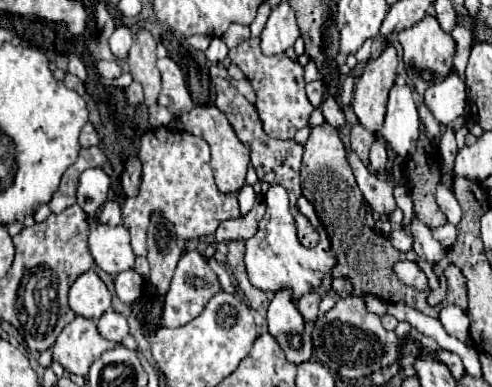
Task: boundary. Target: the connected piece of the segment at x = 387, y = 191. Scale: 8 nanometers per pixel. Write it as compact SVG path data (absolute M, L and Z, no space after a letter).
M348 152L348 162L356 176L358 188L364 200L372 206L372 210L378 214L392 214L396 210L396 202L392 196L394 186L386 180L380 180L376 174L368 172L368 168L362 164L362 160L354 152Z

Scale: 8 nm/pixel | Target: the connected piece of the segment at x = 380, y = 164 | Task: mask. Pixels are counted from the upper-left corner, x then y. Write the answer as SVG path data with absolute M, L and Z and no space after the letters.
M380 142L373 143L369 152L369 160L372 168L376 168L376 170L384 170L386 168L388 156L386 156L386 148Z

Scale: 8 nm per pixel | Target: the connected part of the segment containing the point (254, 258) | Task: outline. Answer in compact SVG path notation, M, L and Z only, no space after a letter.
M270 186L266 196L266 214L264 218L258 222L258 232L246 240L246 250L244 250L244 262L246 262L246 270L248 270L248 278L250 282L260 288L260 290L282 290L282 288L292 288L294 292L294 300L298 300L300 296L316 290L322 280L334 270L336 266L336 258L332 254L332 244L330 238L314 210L314 206L304 198L304 214L314 222L316 230L320 232L320 242L314 248L304 248L298 240L298 232L294 226L294 218L290 214L290 202L288 202L288 192L284 186Z

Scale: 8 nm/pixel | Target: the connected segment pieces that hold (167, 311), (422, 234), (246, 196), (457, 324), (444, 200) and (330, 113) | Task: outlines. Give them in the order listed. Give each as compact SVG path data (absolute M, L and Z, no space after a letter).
M186 252L176 270L174 270L174 276L172 276L172 282L170 282L170 288L164 296L164 312L162 312L162 326L168 326L168 328L178 328L178 326L184 326L188 324L190 320L194 320L202 310L204 306L208 304L208 300L218 292L222 290L220 288L220 282L218 282L218 276L210 270L210 266L206 264L206 260L196 252Z
M416 216L412 218L412 236L414 236L414 252L422 260L426 260L430 264L438 264L446 256L444 246L432 238L430 228L426 224L422 224L420 220L416 220Z
M244 184L242 190L238 190L238 200L240 200L240 212L246 214L252 210L254 206L254 200L256 200L256 194L254 194L254 188L250 184Z
M446 306L440 312L440 322L450 336L456 336L460 342L470 342L470 322L464 310L460 310L458 306Z
M440 180L440 184L438 184L438 188L436 188L436 202L438 202L440 210L446 214L446 218L448 218L450 224L458 224L458 222L460 222L460 218L462 218L460 204L458 204L458 200L454 198L452 188L448 188L442 180Z
M330 96L325 101L322 101L320 109L324 112L324 118L336 126L336 128L342 128L346 124L346 116L342 108L338 105L334 97Z

